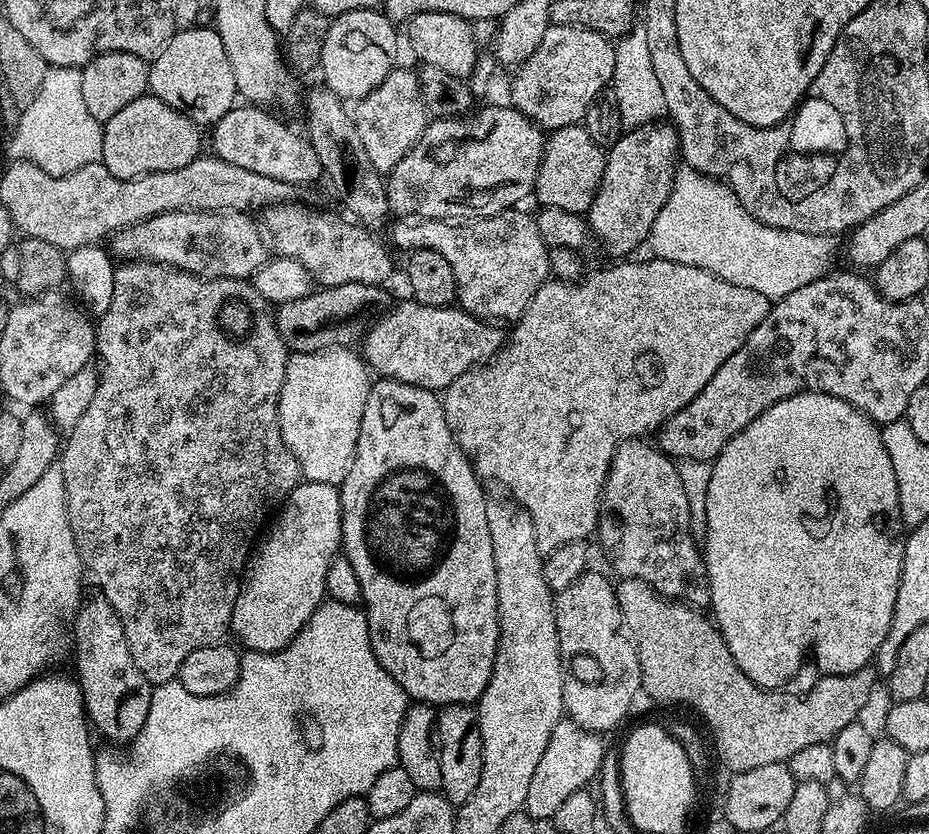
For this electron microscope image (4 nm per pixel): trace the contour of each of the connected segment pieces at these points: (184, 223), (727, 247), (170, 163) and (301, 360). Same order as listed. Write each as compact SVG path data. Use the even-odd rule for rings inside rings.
M163 212L154 218L146 218L134 226L122 229L111 237L110 252L121 261L148 260L152 264L165 264L208 280L248 280L269 259L270 248L261 225L252 221L251 215L242 212Z
M687 166L677 171L670 190L670 198L666 198L666 206L658 210L658 218L654 218L650 237L653 257L670 262L682 262L686 266L698 266L725 282L734 282L734 286L766 294L769 302L786 298L786 294L794 294L794 290L802 290L802 286L833 271L835 264L832 263L836 260L834 241L832 236L782 230L758 222L758 218L751 216L746 206L738 202L738 198L728 189L727 184L714 179L713 176L704 176L698 170Z
M151 94L134 98L130 106L118 110L114 118L103 121L102 125L101 161L114 178L133 180L162 170L178 170L181 166L190 166L202 152L201 125Z
M341 346L323 352L292 352L288 357L286 378L282 382L278 402L278 422L284 444L294 454L304 480L338 486L346 478L352 457L356 455L356 443L370 387L370 372L365 361L352 351L351 347Z

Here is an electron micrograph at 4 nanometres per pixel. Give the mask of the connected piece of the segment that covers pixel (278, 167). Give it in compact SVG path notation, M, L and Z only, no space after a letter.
M260 106L229 108L211 129L211 151L226 162L234 162L234 166L243 166L246 170L254 170L254 174L266 174L266 178L278 178L278 182L293 186L321 179L324 167L318 162L318 154L307 135L300 133L299 136L290 125L268 112L271 111Z

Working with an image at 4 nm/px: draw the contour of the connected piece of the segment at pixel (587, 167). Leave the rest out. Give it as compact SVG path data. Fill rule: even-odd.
M583 123L555 129L544 141L544 153L538 166L534 189L535 199L540 199L539 203L546 208L558 206L558 210L587 213L602 182L605 159L605 149L600 148L594 138L590 138Z

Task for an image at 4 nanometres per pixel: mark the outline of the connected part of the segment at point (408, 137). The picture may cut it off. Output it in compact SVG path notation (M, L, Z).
M403 66L393 68L392 73L377 88L370 90L370 94L361 98L355 108L358 138L362 138L362 146L366 146L370 162L374 162L381 174L392 172L394 166L406 158L406 154L416 145L430 123L429 110L420 93L419 75Z

